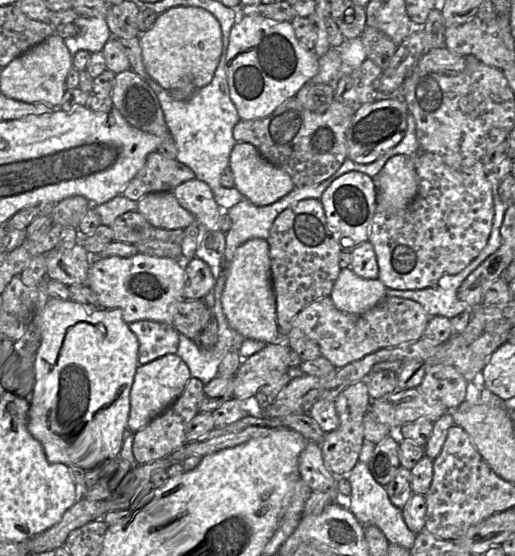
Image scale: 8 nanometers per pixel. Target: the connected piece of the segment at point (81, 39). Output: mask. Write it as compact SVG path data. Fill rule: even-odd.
M79 16L73 23L79 28L79 33L64 39L72 56L79 50L86 50L90 53L102 51L111 38L111 31L105 18Z

